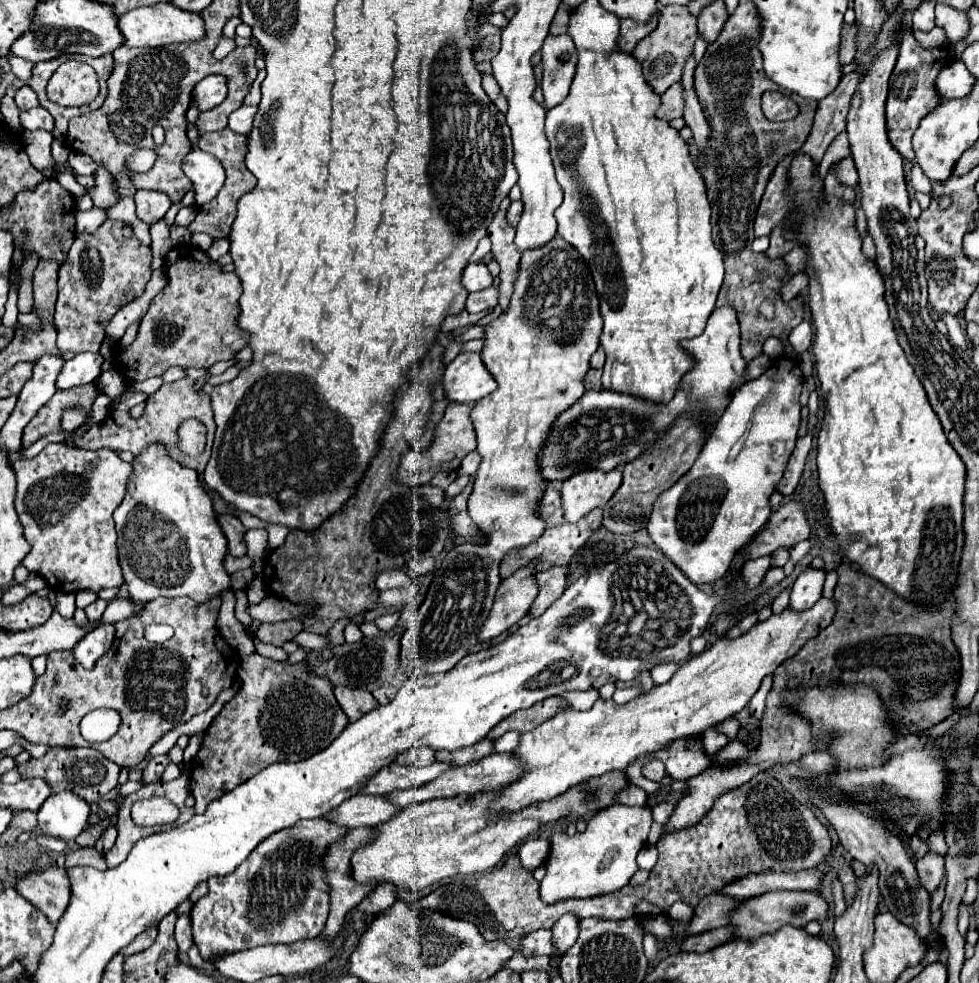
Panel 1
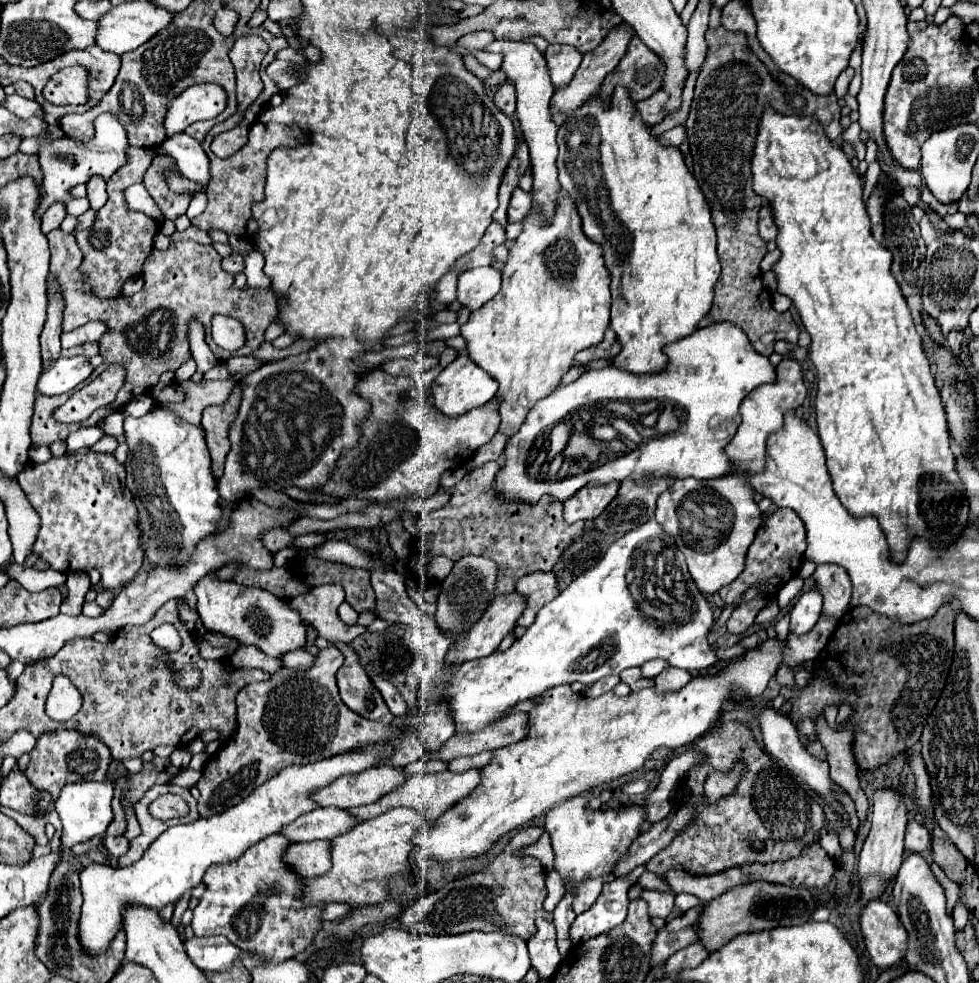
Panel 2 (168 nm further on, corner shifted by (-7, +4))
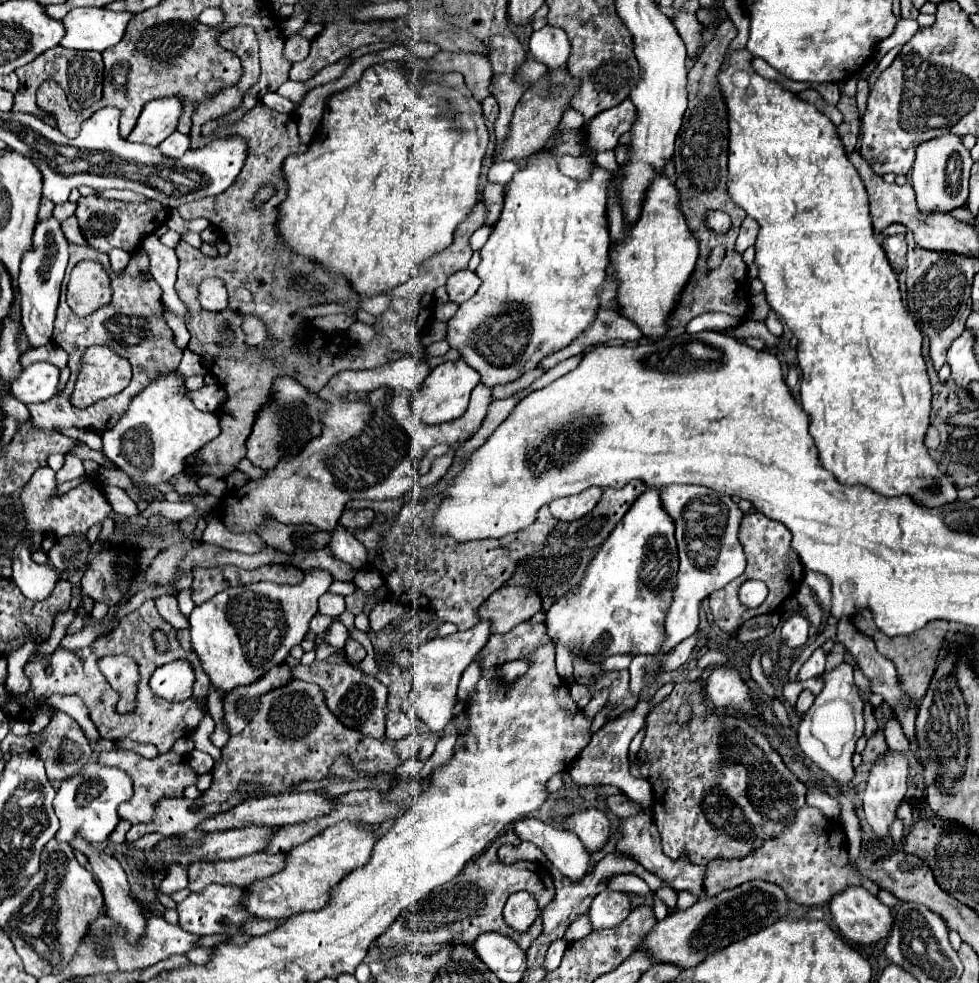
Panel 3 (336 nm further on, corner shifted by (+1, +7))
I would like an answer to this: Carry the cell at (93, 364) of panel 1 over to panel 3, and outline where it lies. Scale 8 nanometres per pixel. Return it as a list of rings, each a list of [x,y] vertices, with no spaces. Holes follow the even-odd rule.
[[[36,362],[22,370],[20,378],[12,382],[12,394],[24,404],[46,402],[58,392],[60,368],[50,362]]]

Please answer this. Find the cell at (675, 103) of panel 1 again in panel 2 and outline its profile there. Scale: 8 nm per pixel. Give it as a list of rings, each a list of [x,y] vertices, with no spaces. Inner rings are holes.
[[[656,91],[652,97],[636,103],[636,111],[640,113],[642,121],[648,127],[654,127],[664,119],[664,103],[668,101],[668,95],[664,91]]]

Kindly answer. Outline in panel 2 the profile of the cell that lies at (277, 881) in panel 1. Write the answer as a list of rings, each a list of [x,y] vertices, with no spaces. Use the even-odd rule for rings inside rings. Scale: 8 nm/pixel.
[[[266,837],[264,841],[258,841],[256,845],[252,845],[252,849],[248,849],[248,853],[244,853],[244,857],[228,863],[228,865],[212,865],[212,869],[208,869],[208,873],[204,875],[204,885],[206,891],[200,897],[198,907],[194,909],[194,917],[192,917],[192,929],[194,935],[202,937],[202,935],[224,935],[228,937],[228,941],[244,951],[256,953],[260,955],[264,961],[286,961],[296,957],[298,953],[302,953],[314,939],[314,935],[320,929],[320,911],[322,905],[316,907],[306,907],[300,899],[302,893],[302,877],[292,873],[284,863],[282,863],[282,855],[288,847],[288,839],[286,837]]]

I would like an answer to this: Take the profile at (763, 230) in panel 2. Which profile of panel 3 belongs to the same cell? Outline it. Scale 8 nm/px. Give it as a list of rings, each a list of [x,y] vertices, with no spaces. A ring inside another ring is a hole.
[[[744,218],[742,226],[740,226],[740,234],[738,234],[738,240],[736,240],[736,250],[742,254],[748,246],[752,246],[756,242],[756,236],[758,236],[758,222],[752,220],[752,218]]]

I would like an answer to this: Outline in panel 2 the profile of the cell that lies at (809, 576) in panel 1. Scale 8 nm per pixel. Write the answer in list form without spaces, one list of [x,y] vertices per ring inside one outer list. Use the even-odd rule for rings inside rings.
[[[812,589],[812,591],[804,593],[790,611],[790,631],[794,635],[808,633],[820,619],[820,611],[822,611],[820,591]]]

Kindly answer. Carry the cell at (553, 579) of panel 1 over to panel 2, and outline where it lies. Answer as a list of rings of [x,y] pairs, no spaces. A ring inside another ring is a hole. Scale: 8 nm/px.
[[[530,573],[516,581],[516,593],[526,599],[526,609],[516,621],[520,627],[530,627],[536,619],[536,613],[548,605],[552,599],[558,597],[556,577],[548,573]]]

